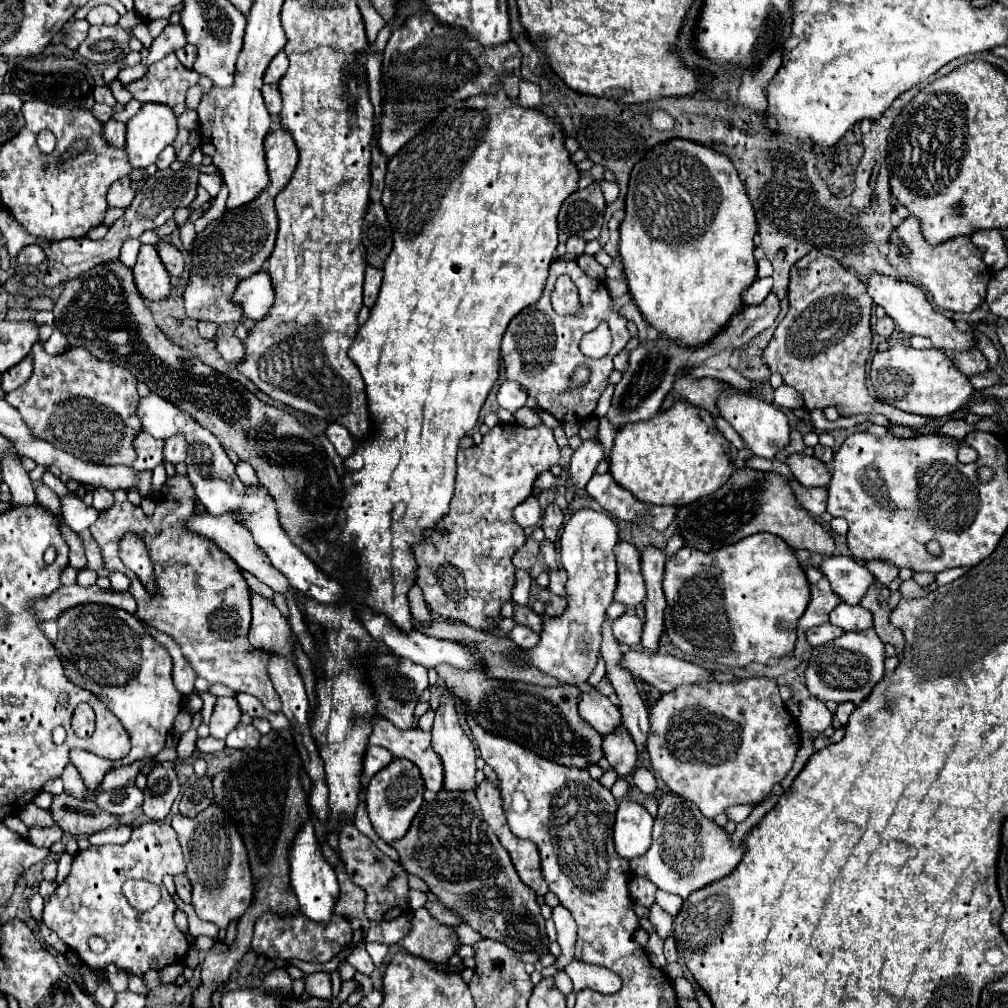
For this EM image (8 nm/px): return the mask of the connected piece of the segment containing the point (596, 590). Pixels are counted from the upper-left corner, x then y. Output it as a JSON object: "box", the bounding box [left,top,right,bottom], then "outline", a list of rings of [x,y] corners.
{"box":[516,509,618,685],"outline":[[[578,509],[562,529],[560,537],[560,561],[568,573],[568,609],[560,617],[544,617],[544,629],[540,643],[534,649],[520,651],[516,657],[520,663],[536,665],[542,673],[552,675],[568,685],[584,683],[598,657],[602,641],[602,623],[608,605],[614,601],[616,589],[616,557],[614,545],[618,543],[618,527],[614,521],[594,509]]]}

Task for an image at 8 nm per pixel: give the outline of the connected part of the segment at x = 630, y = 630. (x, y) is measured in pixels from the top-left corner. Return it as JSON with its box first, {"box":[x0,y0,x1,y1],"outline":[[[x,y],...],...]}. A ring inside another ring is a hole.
{"box":[612,613,644,645],"outline":[[[624,613],[622,617],[618,617],[612,625],[612,631],[616,635],[616,639],[620,643],[626,643],[626,645],[638,645],[640,643],[640,637],[642,637],[642,627],[644,627],[644,621],[638,617],[638,615],[628,615]]]}

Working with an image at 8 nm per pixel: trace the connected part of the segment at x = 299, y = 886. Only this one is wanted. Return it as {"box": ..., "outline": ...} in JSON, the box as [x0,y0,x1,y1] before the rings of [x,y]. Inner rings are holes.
{"box":[290,821,340,923],"outline":[[[306,821],[300,827],[300,833],[296,833],[296,841],[292,841],[292,853],[290,853],[290,885],[300,901],[300,909],[302,913],[318,923],[328,923],[334,903],[340,895],[338,891],[338,881],[336,881],[336,873],[332,869],[332,865],[326,861],[326,857],[322,855],[322,849],[316,841],[314,835],[314,825],[312,821]]]}

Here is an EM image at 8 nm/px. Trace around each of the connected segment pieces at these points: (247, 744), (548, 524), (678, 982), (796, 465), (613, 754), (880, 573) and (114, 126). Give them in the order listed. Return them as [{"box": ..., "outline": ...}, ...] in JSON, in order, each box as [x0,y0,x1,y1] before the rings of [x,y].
[{"box":[226,725,260,749],"outline":[[[236,725],[236,729],[232,729],[232,733],[228,733],[226,737],[226,747],[230,749],[254,749],[260,743],[260,733],[254,725]]]},{"box":[540,503,564,541],"outline":[[[550,503],[548,509],[544,511],[542,521],[540,521],[540,527],[544,529],[548,541],[556,541],[556,537],[558,537],[558,529],[562,527],[562,521],[564,521],[564,517],[562,517],[560,507],[554,505],[554,503]]]},{"box":[672,979,696,999],"outline":[[[674,979],[672,983],[678,999],[696,999],[696,989],[692,987],[692,983],[688,983],[686,979]]]},{"box":[786,455,830,487],"outline":[[[790,455],[786,459],[790,471],[794,473],[794,477],[804,485],[804,487],[822,487],[828,485],[830,481],[830,469],[828,465],[824,465],[820,459],[816,457],[808,457],[808,455]]]},{"box":[604,721,636,777],"outline":[[[620,721],[620,725],[612,731],[612,735],[604,737],[604,755],[610,761],[610,765],[614,767],[614,771],[620,777],[626,777],[634,771],[636,767],[636,747],[634,741],[628,733],[628,729],[624,727],[624,723]]]},{"box":[864,561,898,585],"outline":[[[866,561],[864,565],[866,565],[866,567],[870,569],[870,573],[872,573],[880,583],[884,583],[884,585],[890,585],[890,583],[898,577],[896,565],[888,563],[888,561]]]},{"box":[104,119,126,147],"outline":[[[116,119],[106,121],[106,125],[104,125],[104,137],[112,145],[116,145],[116,147],[124,147],[124,141],[126,141],[126,123],[120,123]]]}]

